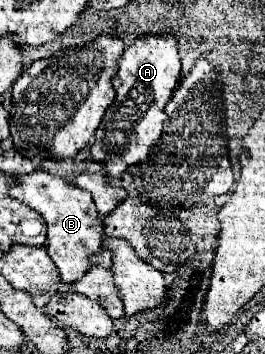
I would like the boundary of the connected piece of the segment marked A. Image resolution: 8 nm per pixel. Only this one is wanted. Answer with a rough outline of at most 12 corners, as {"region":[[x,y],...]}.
{"region":[[173,34],[139,36],[91,158],[121,178],[149,158],[181,72]]}

